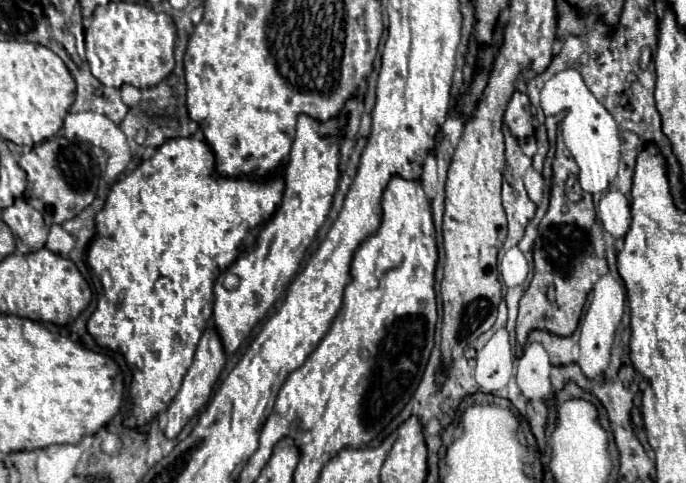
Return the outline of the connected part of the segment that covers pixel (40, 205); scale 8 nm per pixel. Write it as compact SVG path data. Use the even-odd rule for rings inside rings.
M54 137L34 145L32 151L20 157L18 165L28 173L28 187L24 191L24 201L36 207L44 215L48 227L80 215L96 197L100 167L88 143Z

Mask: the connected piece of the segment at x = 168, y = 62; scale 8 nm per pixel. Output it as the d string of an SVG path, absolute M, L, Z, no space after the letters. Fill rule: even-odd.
M108 3L106 7L96 7L92 23L86 29L86 59L92 75L106 87L134 85L138 89L154 87L166 79L174 69L174 45L176 45L176 25L170 15L156 13L154 9L138 3Z

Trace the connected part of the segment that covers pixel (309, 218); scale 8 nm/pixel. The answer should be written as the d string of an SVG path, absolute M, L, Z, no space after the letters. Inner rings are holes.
M350 97L338 117L328 121L318 121L308 115L298 117L296 135L290 151L290 161L284 171L284 197L276 215L260 231L250 255L236 259L226 271L222 271L214 285L214 327L224 343L226 353L232 353L250 335L252 327L268 313L274 301L288 289L292 277L296 275L300 261L314 241L318 229L326 221L334 193L340 179L340 143L344 137L344 125L350 111L356 109L358 97ZM224 273L234 273L240 285L232 291L224 289Z

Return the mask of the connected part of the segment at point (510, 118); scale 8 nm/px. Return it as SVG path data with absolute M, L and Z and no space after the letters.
M516 91L506 107L506 113L504 113L504 123L508 125L510 133L518 139L524 139L528 135L534 133L534 127L532 127L532 113L530 113L530 101L528 101L528 95L526 93L520 93Z

